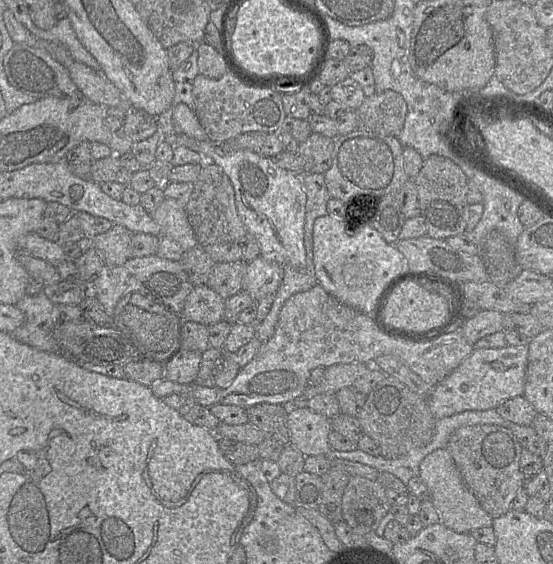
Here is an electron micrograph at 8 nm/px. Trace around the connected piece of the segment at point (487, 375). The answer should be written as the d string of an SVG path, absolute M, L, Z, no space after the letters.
M507 345L502 348L477 348L440 383L426 398L436 419L467 410L487 410L524 394L528 364L528 346Z

